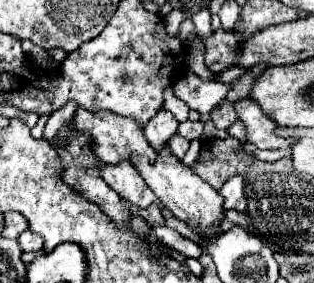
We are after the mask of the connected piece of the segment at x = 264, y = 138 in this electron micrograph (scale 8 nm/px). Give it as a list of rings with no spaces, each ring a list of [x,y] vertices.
[[[251,99],[235,101],[235,111],[239,113],[239,119],[247,127],[249,143],[253,143],[257,149],[285,149],[295,145],[297,141],[295,137],[285,139],[277,135],[279,125],[271,121],[255,101]]]

